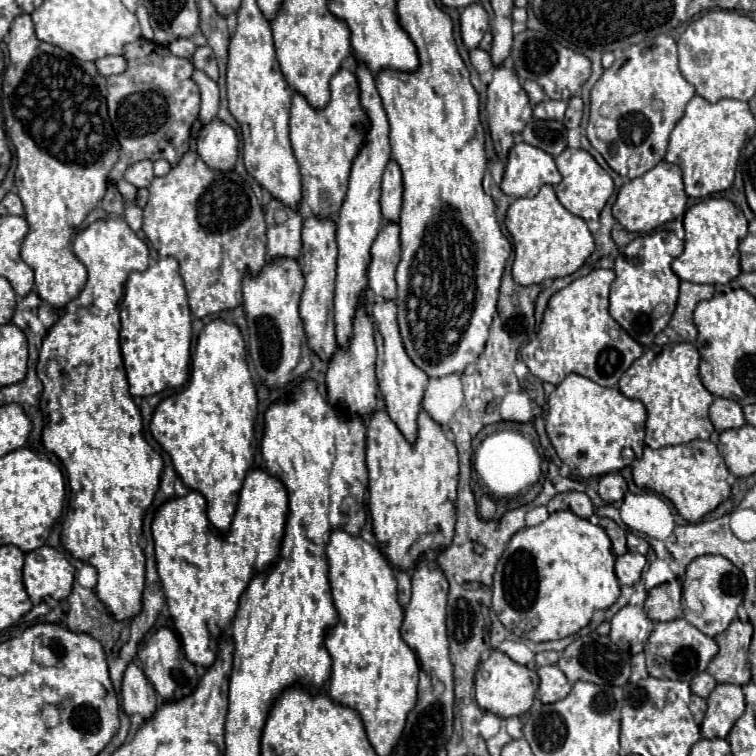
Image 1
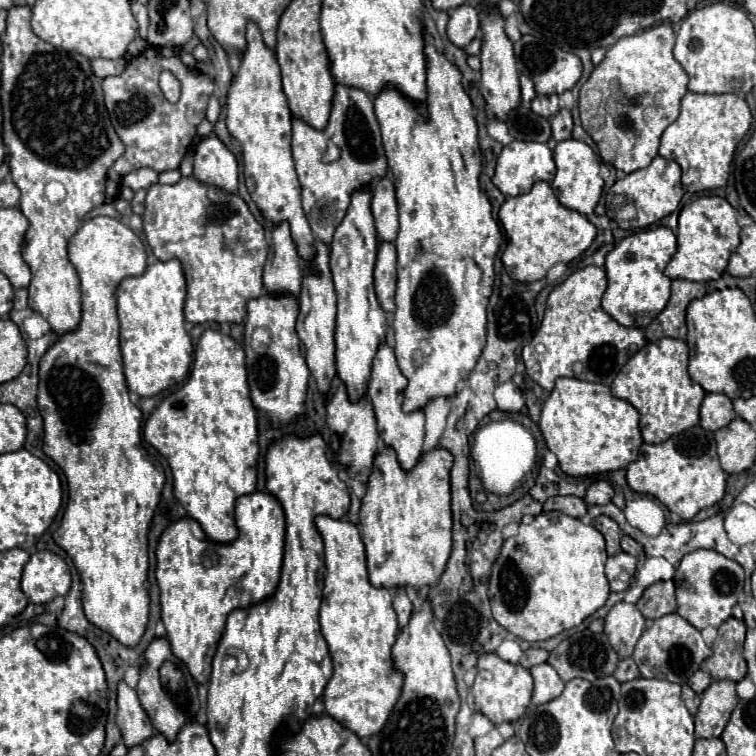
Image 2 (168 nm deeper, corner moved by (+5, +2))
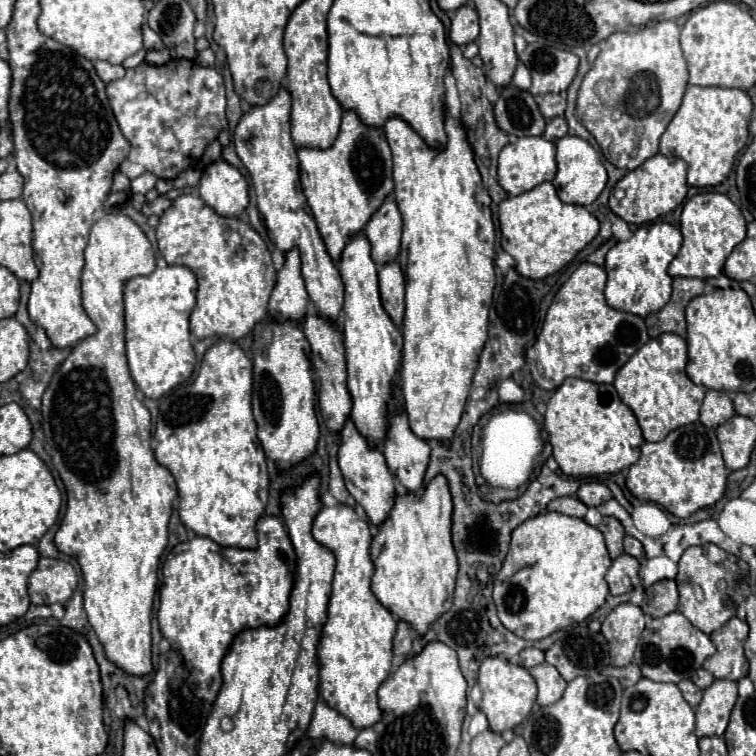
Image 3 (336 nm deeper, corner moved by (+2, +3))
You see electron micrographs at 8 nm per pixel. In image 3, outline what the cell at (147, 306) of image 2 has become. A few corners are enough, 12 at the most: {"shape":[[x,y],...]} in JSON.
{"shape":[[156,268],[124,288],[136,386],[158,400],[196,366],[196,276]]}

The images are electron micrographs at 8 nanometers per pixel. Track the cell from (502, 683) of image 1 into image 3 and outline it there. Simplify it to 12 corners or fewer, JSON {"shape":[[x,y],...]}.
{"shape":[[482,660],[480,710],[492,732],[518,726],[536,702],[530,672]]}

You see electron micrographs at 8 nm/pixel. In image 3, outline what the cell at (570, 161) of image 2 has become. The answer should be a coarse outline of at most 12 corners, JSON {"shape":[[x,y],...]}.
{"shape":[[578,136],[556,142],[552,184],[568,204],[606,186],[598,152]]}

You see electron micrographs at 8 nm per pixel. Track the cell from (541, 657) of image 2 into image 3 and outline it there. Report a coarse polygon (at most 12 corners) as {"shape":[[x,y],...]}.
{"shape":[[538,648],[520,652],[520,666],[532,668],[544,662],[544,652]]}

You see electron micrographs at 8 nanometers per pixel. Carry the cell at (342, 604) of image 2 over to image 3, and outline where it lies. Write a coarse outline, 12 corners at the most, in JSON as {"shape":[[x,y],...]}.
{"shape":[[320,508],[336,558],[318,642],[320,696],[362,730],[382,718],[398,622],[370,590],[372,532]]}

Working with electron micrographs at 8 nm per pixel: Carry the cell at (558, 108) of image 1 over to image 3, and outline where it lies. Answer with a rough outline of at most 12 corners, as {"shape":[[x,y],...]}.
{"shape":[[544,94],[538,100],[546,120],[564,116],[566,98]]}

